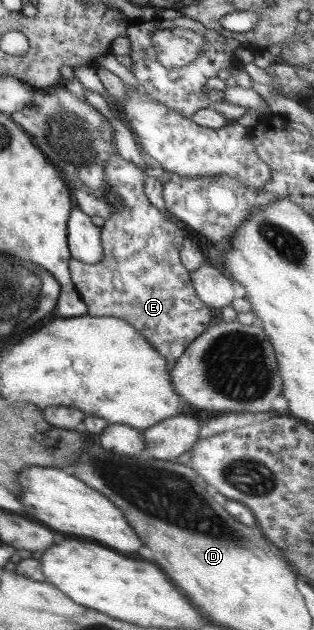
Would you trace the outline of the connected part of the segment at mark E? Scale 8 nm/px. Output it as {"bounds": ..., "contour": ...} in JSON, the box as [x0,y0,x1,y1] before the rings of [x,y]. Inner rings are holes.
{"bounds":[69,150,211,371],"contour":[[[114,150],[110,159],[105,162],[104,175],[105,185],[109,185],[109,193],[117,193],[117,197],[124,202],[121,209],[113,209],[113,213],[100,227],[99,237],[103,249],[101,261],[97,265],[87,265],[77,259],[69,260],[71,283],[86,306],[87,316],[117,317],[127,321],[166,361],[165,367],[171,371],[185,348],[208,328],[211,321],[209,309],[197,299],[188,272],[180,263],[179,252],[183,233],[173,221],[165,219],[163,214],[147,201],[142,192],[145,174],[141,172],[141,168],[123,160]]]}

